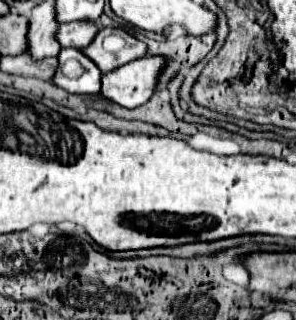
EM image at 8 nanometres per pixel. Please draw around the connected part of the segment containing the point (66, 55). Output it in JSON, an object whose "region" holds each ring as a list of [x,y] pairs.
{"region":[[[61,49],[61,53],[59,53],[59,65],[63,65],[67,59],[77,59],[83,65],[85,71],[79,77],[71,79],[71,77],[65,77],[63,71],[61,71],[61,67],[59,67],[59,71],[53,77],[53,83],[57,87],[69,91],[69,93],[97,95],[99,93],[99,77],[101,77],[99,67],[93,61],[89,61],[89,57],[83,55],[79,49]]]}

